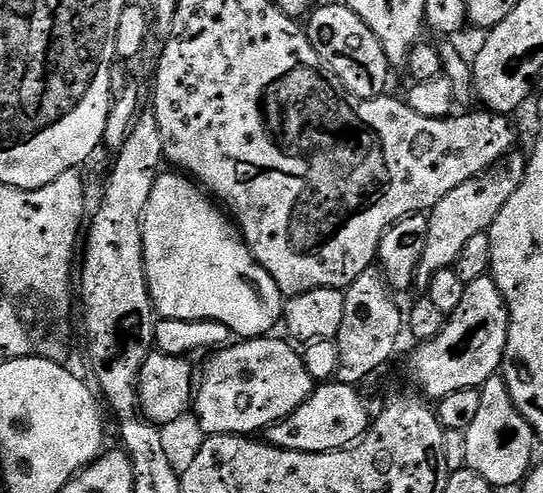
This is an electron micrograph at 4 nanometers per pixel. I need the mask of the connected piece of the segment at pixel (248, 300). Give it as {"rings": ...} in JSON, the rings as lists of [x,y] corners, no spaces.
{"rings":[[[180,172],[161,173],[157,178],[154,188],[151,189],[150,200],[144,209],[144,217],[141,218],[143,224],[143,256],[144,267],[146,268],[146,280],[148,281],[148,291],[152,297],[152,305],[159,317],[173,318],[182,321],[218,321],[231,330],[233,335],[239,336],[241,339],[262,338],[273,333],[272,330],[281,321],[284,312],[285,295],[281,294],[278,284],[274,284],[274,280],[270,276],[270,272],[266,272],[266,268],[262,268],[253,260],[248,245],[244,243],[240,237],[240,231],[230,221],[229,215],[191,177],[185,176]]]}

